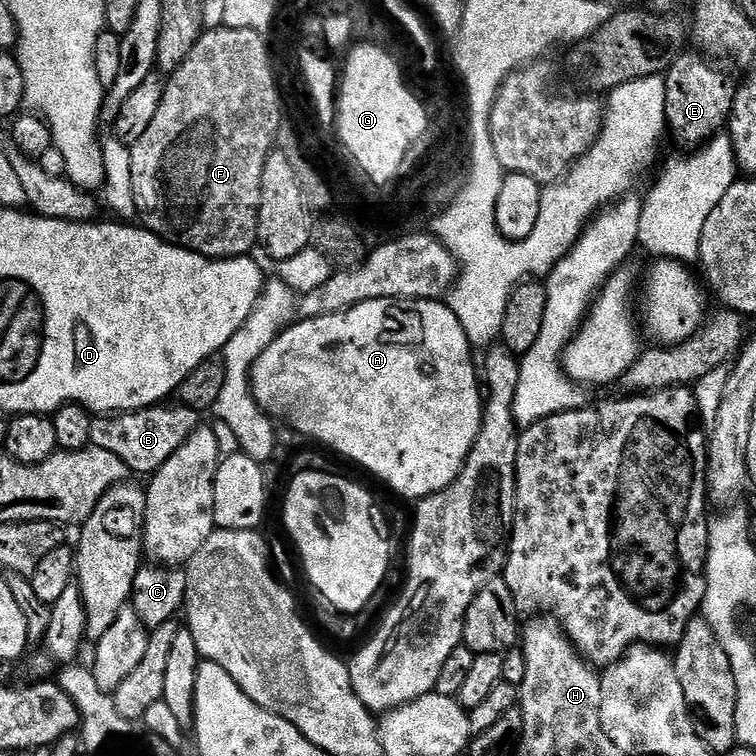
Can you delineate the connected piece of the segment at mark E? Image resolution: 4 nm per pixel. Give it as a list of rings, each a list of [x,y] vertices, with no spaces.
[[[685,50],[663,75],[666,86],[666,128],[684,150],[699,146],[717,135],[727,125],[732,115],[732,104],[736,100],[737,81],[711,68],[707,62],[699,51]]]

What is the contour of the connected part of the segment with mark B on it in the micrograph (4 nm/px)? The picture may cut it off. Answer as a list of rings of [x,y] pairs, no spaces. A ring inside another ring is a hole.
[[[153,406],[142,408],[138,412],[122,412],[119,414],[104,414],[93,419],[90,438],[91,447],[110,450],[110,454],[115,454],[126,462],[129,473],[145,472],[151,474],[174,454],[194,434],[196,428],[201,427],[201,413],[192,408],[175,406],[176,408],[164,408],[168,406]]]

